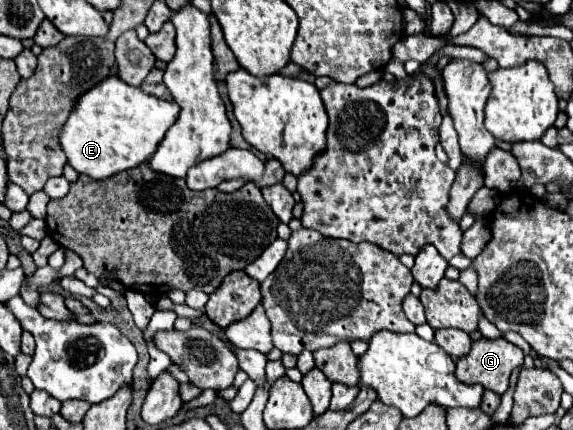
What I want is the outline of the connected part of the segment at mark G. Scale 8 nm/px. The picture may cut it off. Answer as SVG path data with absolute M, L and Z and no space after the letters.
M479 339L471 345L469 355L457 361L455 377L465 385L483 385L503 395L509 389L513 369L523 365L523 351L505 339Z

